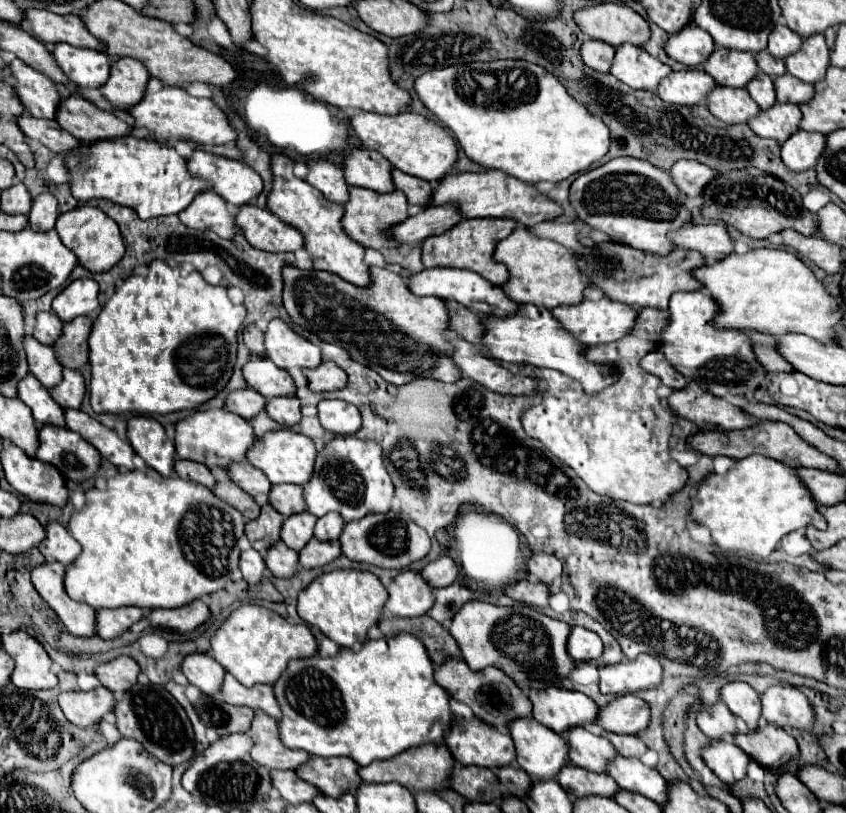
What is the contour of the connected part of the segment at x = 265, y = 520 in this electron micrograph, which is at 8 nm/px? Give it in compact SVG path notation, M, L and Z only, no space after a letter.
M269 503L261 507L261 515L255 521L249 521L245 525L245 535L261 555L267 553L267 549L279 541L279 531L281 531L283 515L279 515Z

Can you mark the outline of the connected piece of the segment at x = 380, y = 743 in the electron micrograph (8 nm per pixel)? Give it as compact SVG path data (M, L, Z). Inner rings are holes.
M397 633L395 637L369 639L361 649L339 649L335 657L305 657L289 661L283 677L275 681L275 699L283 711L279 721L279 739L289 749L303 749L319 757L351 757L357 765L369 765L375 759L391 759L417 745L437 743L445 735L453 713L447 691L433 679L433 663L417 637Z

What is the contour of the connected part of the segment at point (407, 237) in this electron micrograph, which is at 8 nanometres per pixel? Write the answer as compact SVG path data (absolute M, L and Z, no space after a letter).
M439 205L439 207L427 207L425 211L419 211L413 217L407 217L403 223L395 225L391 229L391 237L399 243L407 245L419 245L431 235L441 235L447 229L455 227L461 221L461 213L457 205Z

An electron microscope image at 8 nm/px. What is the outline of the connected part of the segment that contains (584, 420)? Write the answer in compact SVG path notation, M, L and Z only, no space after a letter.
M641 309L631 335L627 335L627 337L615 341L615 343L597 345L597 347L587 349L587 357L593 363L611 365L619 371L619 381L613 383L611 387L603 389L601 393L587 395L585 391L581 391L579 381L575 381L571 377L565 377L559 371L535 369L535 373L545 381L547 391L545 391L545 397L537 405L533 405L531 409L527 409L523 413L525 431L531 437L539 439L553 455L557 455L561 461L565 461L589 485L589 489L593 489L599 495L611 497L615 501L621 499L621 501L629 501L629 503L635 503L635 505L665 503L677 491L681 491L685 487L687 479L689 479L687 469L681 467L669 453L671 429L673 429L673 423L675 423L677 415L671 409L667 411L667 405L663 405L659 395L657 395L657 387L661 385L659 377L649 375L639 365L639 361L649 351L659 347L659 333L663 333L667 321L669 321L669 311Z

